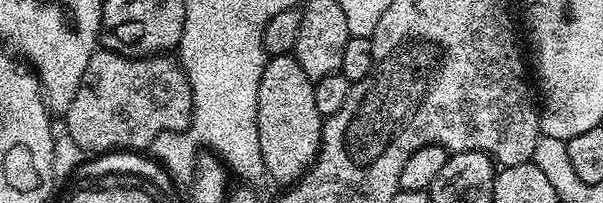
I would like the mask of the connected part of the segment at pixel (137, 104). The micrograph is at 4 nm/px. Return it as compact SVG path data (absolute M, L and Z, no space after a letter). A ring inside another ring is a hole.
M103 47L97 48L96 52L90 55L90 63L86 63L86 71L82 71L82 83L70 103L67 113L63 114L62 121L68 124L66 136L74 139L78 147L83 149L85 154L99 155L110 153L112 150L147 150L147 145L151 146L156 138L163 137L166 133L182 133L191 126L192 123L192 92L190 83L186 79L183 69L180 68L179 60L172 55L157 55L154 57L124 57L120 53L113 53L111 49Z

